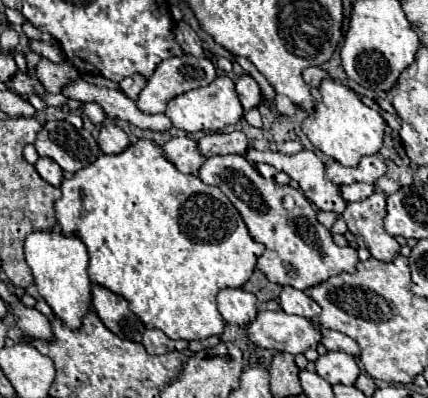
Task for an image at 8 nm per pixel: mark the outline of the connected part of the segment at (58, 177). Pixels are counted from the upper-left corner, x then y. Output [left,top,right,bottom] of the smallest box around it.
[36,158,62,186]

